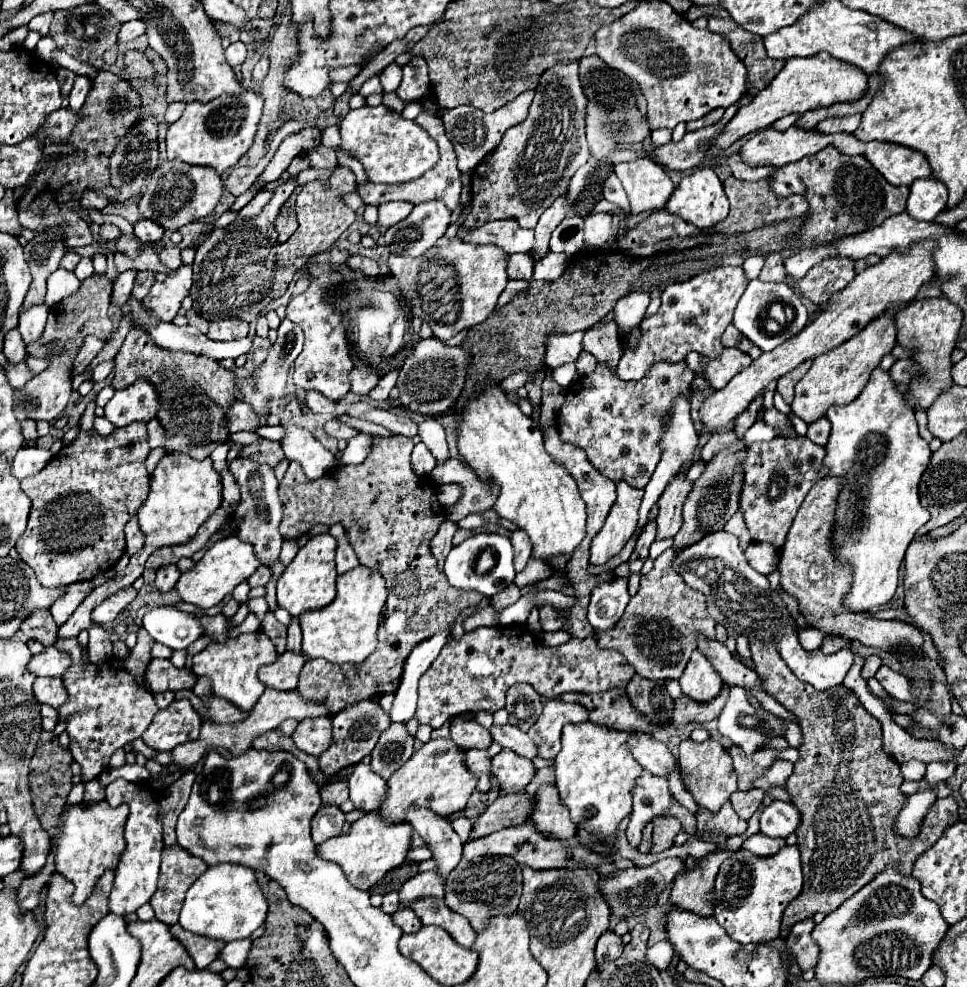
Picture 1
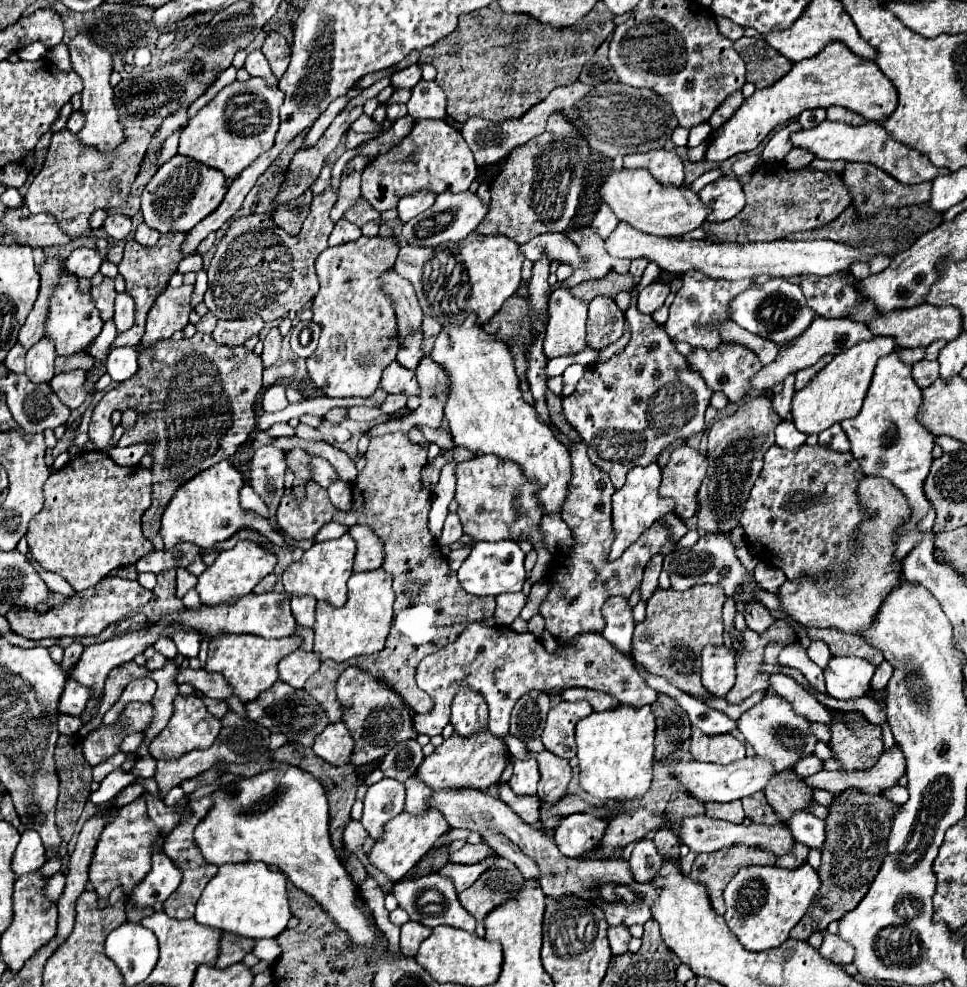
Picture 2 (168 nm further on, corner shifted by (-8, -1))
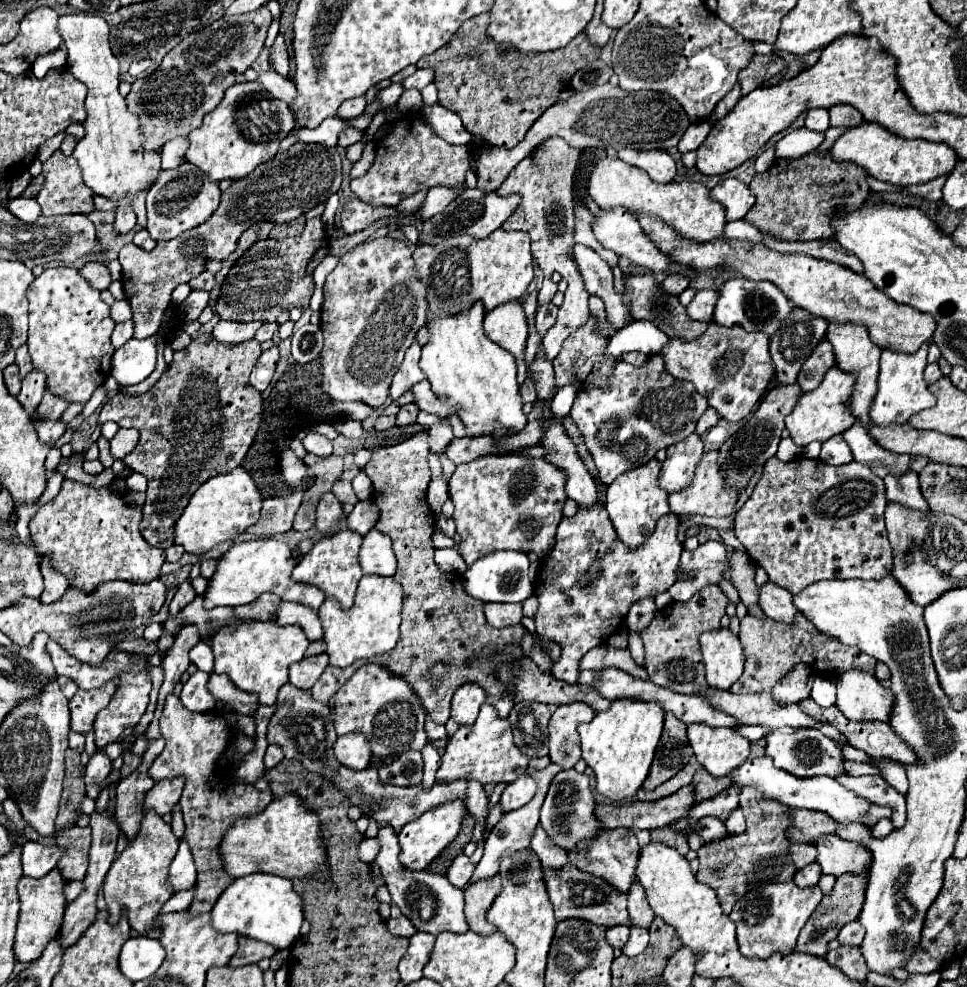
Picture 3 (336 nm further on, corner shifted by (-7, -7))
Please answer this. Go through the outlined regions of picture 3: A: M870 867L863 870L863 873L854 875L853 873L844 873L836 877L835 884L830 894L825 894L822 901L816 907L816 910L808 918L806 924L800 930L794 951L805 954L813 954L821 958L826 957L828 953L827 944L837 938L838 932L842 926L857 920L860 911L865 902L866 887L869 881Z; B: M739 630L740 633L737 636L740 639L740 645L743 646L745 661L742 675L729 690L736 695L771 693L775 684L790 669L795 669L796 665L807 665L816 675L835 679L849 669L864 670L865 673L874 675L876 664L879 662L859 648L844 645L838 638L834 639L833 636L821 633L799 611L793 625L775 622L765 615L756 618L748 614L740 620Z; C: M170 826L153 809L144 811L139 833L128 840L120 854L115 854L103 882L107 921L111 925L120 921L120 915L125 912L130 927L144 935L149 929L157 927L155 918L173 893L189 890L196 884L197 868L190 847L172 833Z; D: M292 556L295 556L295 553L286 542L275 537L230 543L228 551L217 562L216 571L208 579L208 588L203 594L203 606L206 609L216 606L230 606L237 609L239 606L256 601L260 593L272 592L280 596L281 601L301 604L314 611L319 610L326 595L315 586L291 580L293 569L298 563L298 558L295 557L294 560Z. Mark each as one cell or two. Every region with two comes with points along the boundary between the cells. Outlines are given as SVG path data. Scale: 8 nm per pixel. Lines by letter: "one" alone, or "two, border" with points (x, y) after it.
A: one
B: one
C: two, border (180, 840), (173, 858), (167, 865), (166, 884), (173, 892)
D: one

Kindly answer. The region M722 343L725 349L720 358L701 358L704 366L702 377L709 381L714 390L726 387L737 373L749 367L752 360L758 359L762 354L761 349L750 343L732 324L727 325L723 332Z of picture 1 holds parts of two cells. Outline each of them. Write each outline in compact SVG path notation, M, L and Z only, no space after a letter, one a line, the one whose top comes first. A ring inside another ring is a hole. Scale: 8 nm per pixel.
M732 324L727 325L723 332L722 343L725 348L735 348L743 351L743 353L749 355L752 360L758 359L762 354L761 349L754 346L753 343L750 343L749 339L746 339L745 335L741 334Z
M725 348L720 358L701 358L704 372L702 377L709 381L714 390L723 389L727 383L752 363L751 357L735 348Z

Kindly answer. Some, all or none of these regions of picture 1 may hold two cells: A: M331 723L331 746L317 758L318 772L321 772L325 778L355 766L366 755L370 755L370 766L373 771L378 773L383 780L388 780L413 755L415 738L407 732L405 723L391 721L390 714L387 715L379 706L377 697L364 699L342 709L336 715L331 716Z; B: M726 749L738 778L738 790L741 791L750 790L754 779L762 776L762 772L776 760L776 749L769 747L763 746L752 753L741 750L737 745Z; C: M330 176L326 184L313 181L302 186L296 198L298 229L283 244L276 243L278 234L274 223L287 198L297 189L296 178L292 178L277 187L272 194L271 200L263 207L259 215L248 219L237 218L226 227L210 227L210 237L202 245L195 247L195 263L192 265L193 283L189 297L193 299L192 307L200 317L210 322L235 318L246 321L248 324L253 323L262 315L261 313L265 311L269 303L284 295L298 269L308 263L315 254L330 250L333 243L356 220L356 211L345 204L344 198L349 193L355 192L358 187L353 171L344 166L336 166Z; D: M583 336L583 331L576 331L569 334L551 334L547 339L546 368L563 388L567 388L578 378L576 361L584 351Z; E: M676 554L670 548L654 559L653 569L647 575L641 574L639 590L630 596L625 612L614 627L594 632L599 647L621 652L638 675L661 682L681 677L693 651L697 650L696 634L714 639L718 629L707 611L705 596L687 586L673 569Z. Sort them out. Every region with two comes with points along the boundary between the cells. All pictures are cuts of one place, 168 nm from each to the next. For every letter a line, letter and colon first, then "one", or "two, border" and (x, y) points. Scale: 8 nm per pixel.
A: two, border (391, 721), (380, 733), (370, 754)
B: one
C: one
D: two, border (575, 361), (572, 360), (549, 371)
E: one

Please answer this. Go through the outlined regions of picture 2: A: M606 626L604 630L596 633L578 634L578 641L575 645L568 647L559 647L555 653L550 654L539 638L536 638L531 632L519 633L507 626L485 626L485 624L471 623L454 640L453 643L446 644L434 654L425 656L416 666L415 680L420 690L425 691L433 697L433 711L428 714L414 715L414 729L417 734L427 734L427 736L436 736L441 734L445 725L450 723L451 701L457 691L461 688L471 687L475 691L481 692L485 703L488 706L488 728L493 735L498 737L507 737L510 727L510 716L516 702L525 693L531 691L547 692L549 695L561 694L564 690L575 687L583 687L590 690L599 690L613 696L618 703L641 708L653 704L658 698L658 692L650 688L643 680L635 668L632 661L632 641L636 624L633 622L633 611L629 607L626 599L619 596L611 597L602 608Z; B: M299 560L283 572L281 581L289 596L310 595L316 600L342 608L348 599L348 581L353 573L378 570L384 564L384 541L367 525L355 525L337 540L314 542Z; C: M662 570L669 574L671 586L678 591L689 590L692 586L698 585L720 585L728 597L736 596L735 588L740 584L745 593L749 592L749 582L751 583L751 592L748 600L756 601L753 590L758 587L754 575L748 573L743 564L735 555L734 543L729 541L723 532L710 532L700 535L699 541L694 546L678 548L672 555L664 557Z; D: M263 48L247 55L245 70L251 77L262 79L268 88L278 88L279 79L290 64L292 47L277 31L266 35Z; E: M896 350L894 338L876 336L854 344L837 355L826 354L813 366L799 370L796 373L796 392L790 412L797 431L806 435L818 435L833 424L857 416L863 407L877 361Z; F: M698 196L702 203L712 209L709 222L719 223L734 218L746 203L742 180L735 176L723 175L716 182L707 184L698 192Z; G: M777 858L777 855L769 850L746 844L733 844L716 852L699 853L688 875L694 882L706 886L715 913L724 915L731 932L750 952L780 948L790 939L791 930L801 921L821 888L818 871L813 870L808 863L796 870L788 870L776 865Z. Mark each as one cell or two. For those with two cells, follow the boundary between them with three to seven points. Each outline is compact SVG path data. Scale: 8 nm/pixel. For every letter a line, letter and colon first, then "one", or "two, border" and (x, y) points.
A: two, border (601, 632), (622, 654), (631, 659)
B: two, border (348, 532), (356, 544), (353, 558), (354, 572)
C: one
D: two, border (261, 50), (268, 61), (272, 73), (278, 79)
E: two, border (834, 355), (801, 389), (796, 391)
F: one
G: two, border (775, 865), (752, 864), (744, 866), (724, 887), (724, 914)

